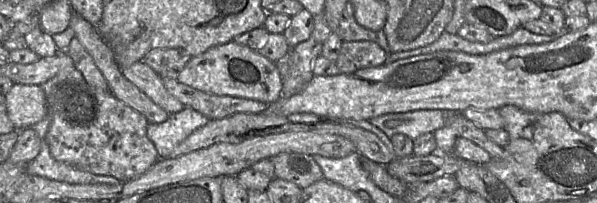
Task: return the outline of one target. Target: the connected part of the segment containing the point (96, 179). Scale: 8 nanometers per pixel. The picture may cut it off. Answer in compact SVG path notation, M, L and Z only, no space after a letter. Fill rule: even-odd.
M47 116L32 126L38 134L41 145L40 152L34 160L25 166L25 172L30 175L42 176L50 180L69 184L118 184L118 179L112 176L96 175L78 169L53 158L46 141L46 132L49 129L50 116Z

